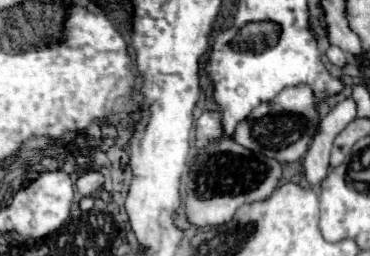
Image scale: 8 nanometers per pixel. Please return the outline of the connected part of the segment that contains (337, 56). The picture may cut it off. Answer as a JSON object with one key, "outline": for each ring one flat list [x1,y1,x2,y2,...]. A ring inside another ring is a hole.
{"outline":[[328,47,328,51,326,51,326,57,334,63,334,65,338,65,338,67,342,67,346,61,348,61,348,55,340,49,340,47]]}

